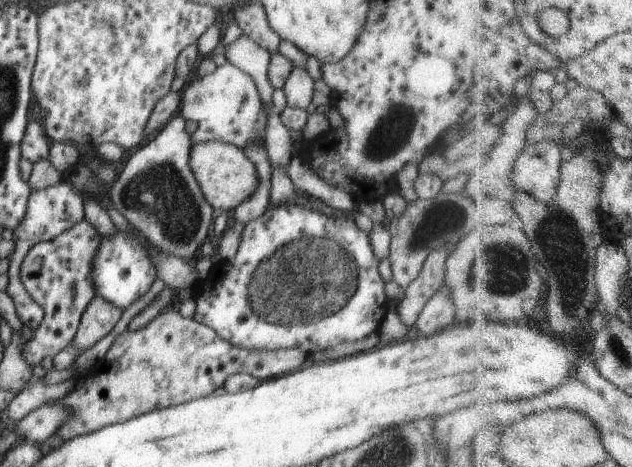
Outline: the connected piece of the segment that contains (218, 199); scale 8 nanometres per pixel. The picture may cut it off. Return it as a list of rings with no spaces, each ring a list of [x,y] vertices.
[[[208,141],[192,145],[189,163],[190,170],[204,194],[206,202],[212,206],[212,210],[234,210],[244,200],[250,198],[260,184],[254,163],[250,162],[242,148],[238,148],[230,142]]]

